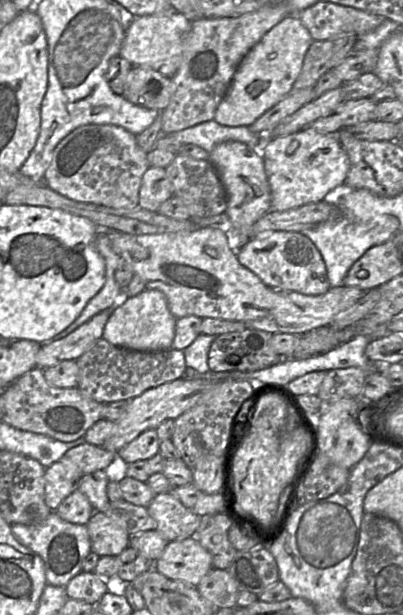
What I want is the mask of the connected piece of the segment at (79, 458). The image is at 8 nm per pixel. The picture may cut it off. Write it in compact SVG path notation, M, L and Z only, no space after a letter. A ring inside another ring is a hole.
M84 443L68 450L62 459L73 462L85 474L104 470L115 458L115 453L101 446Z

